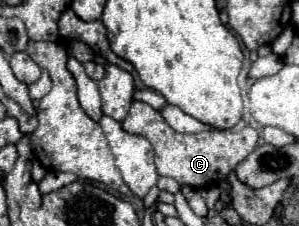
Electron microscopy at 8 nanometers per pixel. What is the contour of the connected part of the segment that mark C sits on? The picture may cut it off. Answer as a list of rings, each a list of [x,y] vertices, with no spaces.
[[[132,102],[126,120],[122,122],[124,130],[144,136],[154,146],[154,162],[160,176],[170,176],[182,186],[210,186],[218,184],[220,178],[228,176],[236,164],[240,164],[258,144],[258,132],[240,120],[230,130],[204,130],[196,134],[182,134],[172,130],[162,114],[144,102]]]

